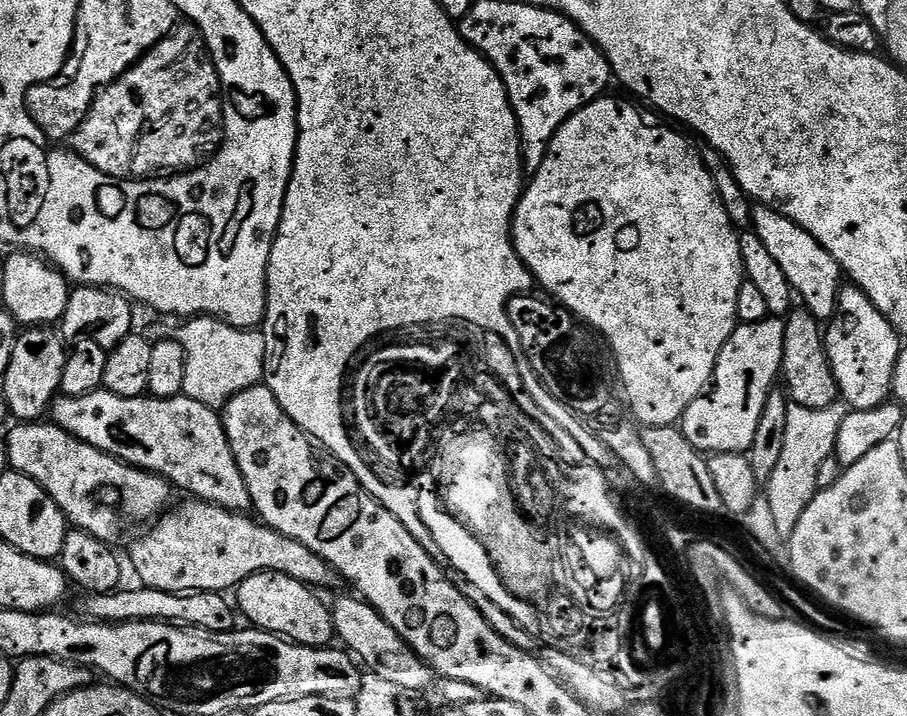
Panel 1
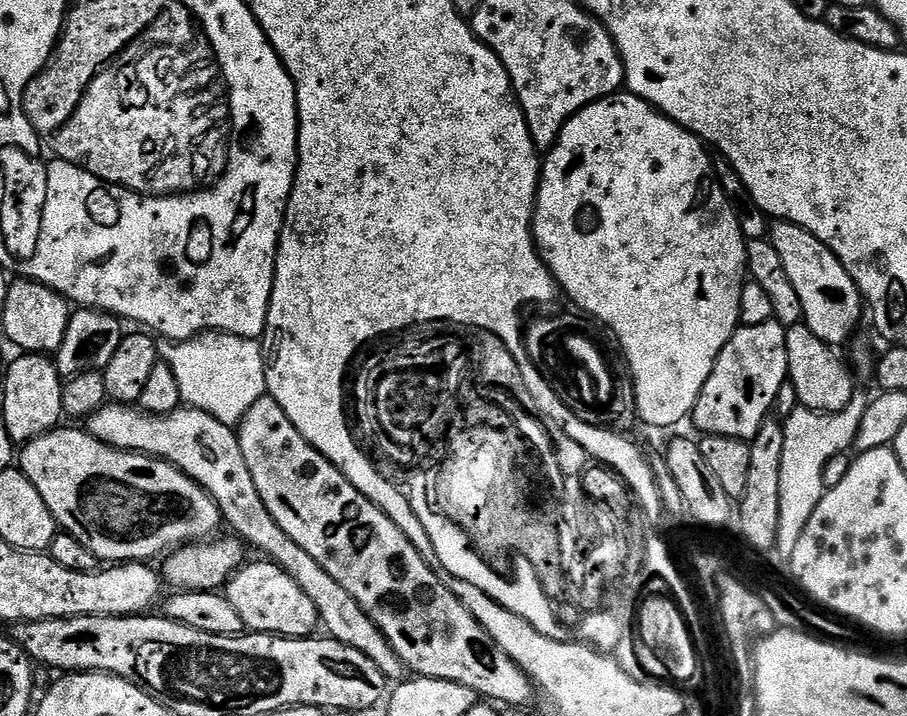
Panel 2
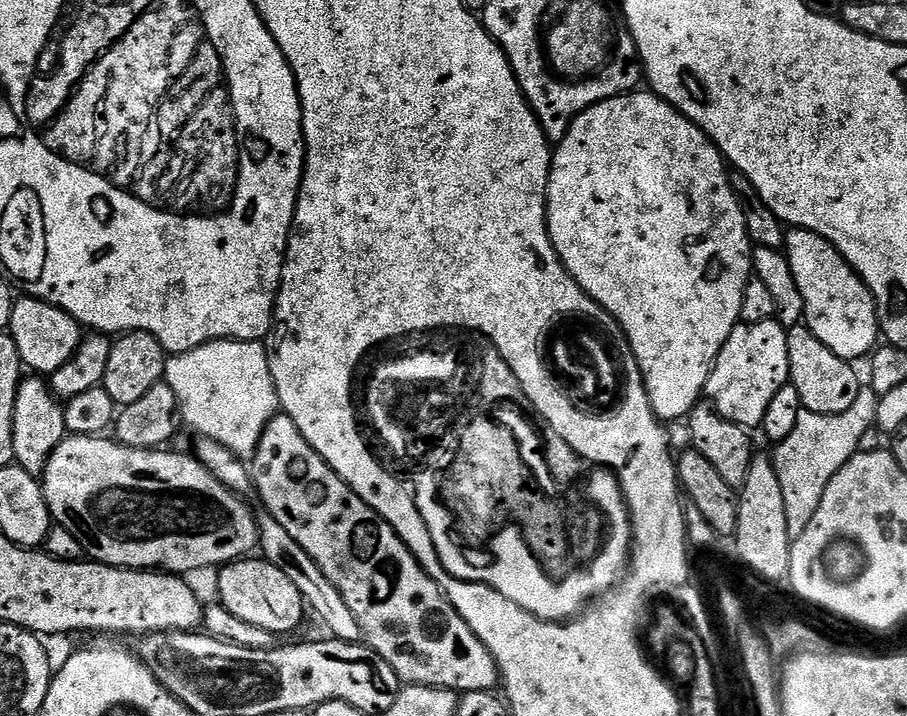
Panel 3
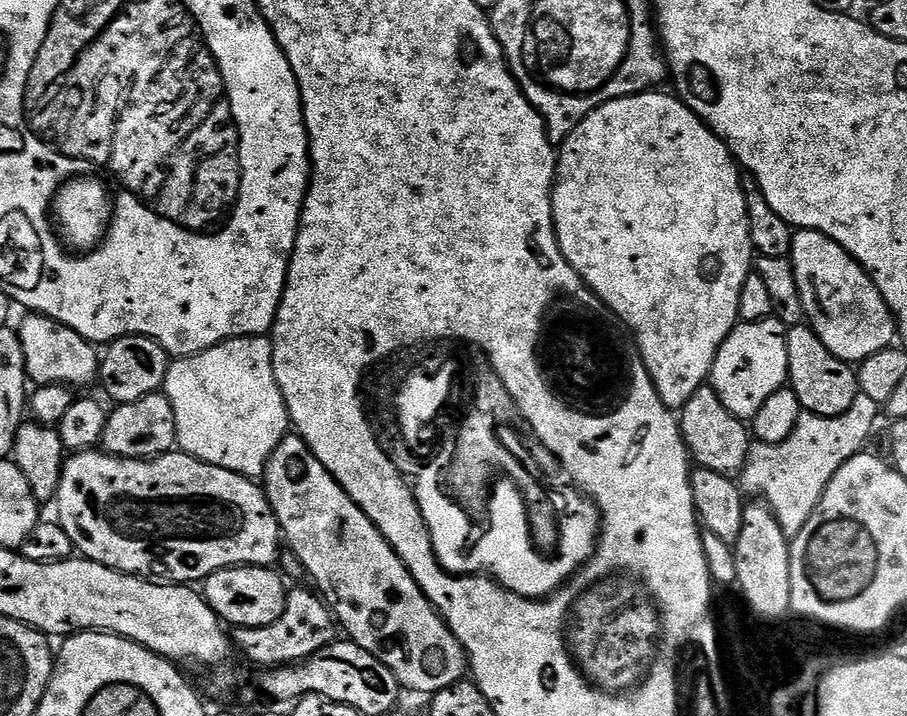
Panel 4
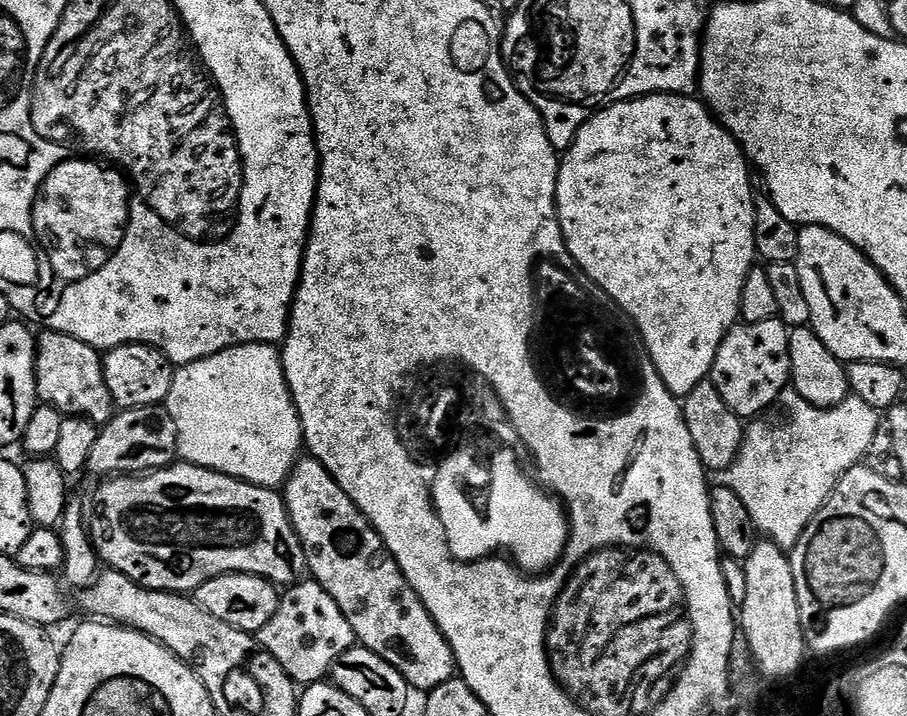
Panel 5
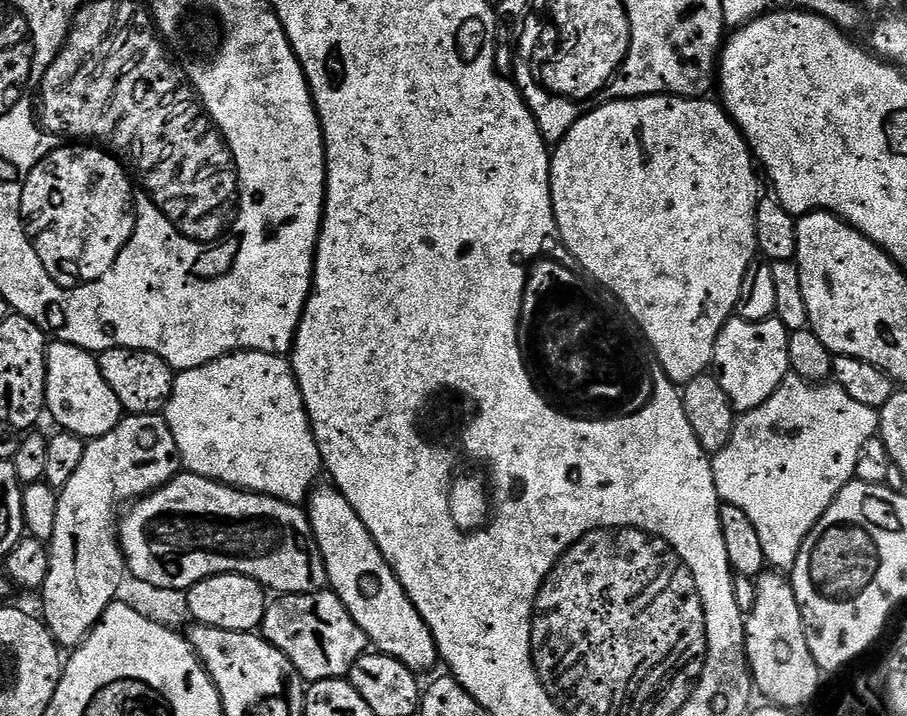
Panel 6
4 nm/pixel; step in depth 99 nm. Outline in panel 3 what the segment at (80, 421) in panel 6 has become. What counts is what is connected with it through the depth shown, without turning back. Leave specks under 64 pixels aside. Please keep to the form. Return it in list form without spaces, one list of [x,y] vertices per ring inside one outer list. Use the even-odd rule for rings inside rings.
[[[21,295],[13,303],[7,331],[14,338],[14,346],[18,346],[21,365],[25,369],[33,368],[36,374],[51,374],[66,366],[82,339],[82,326],[73,316],[45,300],[26,295]]]

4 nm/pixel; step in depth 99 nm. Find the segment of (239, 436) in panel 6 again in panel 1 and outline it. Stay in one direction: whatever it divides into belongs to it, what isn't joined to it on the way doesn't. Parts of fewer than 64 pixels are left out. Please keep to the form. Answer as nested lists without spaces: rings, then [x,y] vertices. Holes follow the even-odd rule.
[[[194,316],[180,328],[178,339],[186,354],[183,395],[217,410],[242,390],[255,388],[264,379],[266,342],[260,330],[235,328],[213,316]]]

